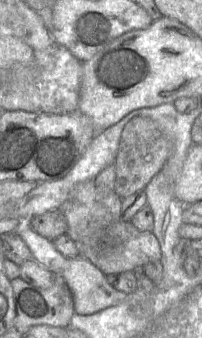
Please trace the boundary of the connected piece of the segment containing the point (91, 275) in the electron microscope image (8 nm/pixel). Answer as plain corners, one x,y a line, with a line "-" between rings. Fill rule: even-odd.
80,255
66,261
62,276
72,293
74,312
81,315
99,312
128,297
115,289
99,268

